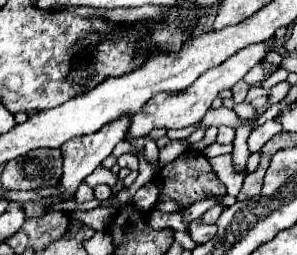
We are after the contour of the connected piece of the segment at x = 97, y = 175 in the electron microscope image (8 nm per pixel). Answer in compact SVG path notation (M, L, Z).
M96 168L84 182L90 186L90 188L94 188L94 186L98 186L98 184L108 184L108 186L114 186L116 184L116 176L110 172L110 170L106 170L106 168Z

